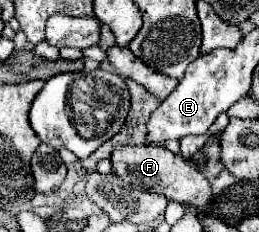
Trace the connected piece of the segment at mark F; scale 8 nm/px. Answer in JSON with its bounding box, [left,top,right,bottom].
[112,144,212,212]

